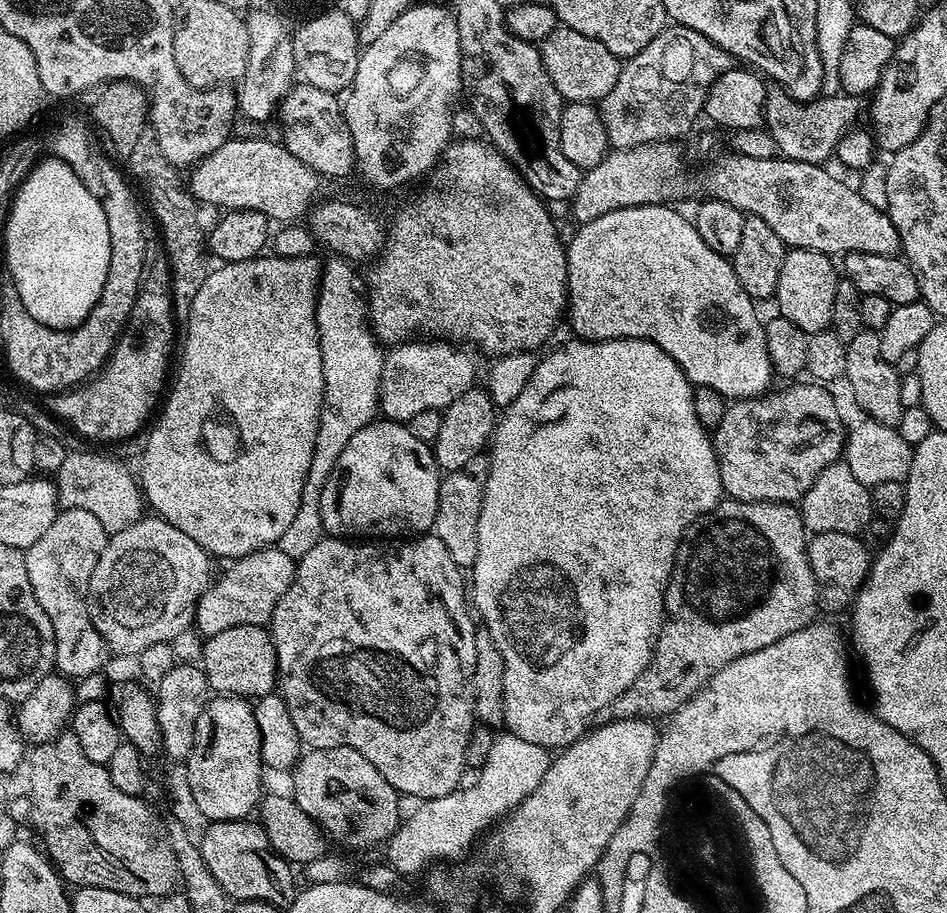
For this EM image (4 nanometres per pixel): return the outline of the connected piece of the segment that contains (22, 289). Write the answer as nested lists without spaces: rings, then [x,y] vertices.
[[[45,155],[30,170],[30,174],[22,182],[22,186],[16,192],[16,197],[12,203],[12,209],[8,212],[8,225],[2,233],[4,240],[4,260],[8,263],[8,272],[12,275],[12,280],[16,283],[15,299],[34,318],[34,322],[42,322],[42,326],[53,330],[76,330],[84,323],[90,310],[95,306],[102,294],[103,286],[106,284],[106,274],[110,270],[110,231],[107,225],[106,214],[103,212],[101,197],[90,194],[86,186],[82,186],[82,178],[70,170],[66,162],[59,160],[57,156]]]

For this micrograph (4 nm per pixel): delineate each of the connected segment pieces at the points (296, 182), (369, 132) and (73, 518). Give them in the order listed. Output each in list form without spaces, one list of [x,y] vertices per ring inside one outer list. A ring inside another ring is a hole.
[[[229,138],[214,154],[206,154],[191,169],[187,191],[201,205],[213,204],[219,210],[254,210],[269,221],[296,222],[311,209],[321,195],[322,178],[306,162],[298,162],[290,150],[276,140],[236,140]]]
[[[414,3],[361,51],[352,86],[342,100],[350,138],[354,138],[358,176],[360,172],[361,178],[376,188],[396,188],[407,180],[418,179],[423,172],[431,173],[453,139],[454,108],[448,104],[454,103],[461,92],[460,43],[455,15],[440,4]]]
[[[66,508],[57,511],[46,534],[42,534],[42,538],[24,552],[26,574],[34,590],[34,598],[38,598],[38,606],[46,610],[46,618],[50,618],[50,626],[54,630],[55,671],[65,678],[92,676],[104,664],[106,645],[100,631],[88,617],[86,593],[88,579],[102,550],[108,545],[109,535],[94,514]]]

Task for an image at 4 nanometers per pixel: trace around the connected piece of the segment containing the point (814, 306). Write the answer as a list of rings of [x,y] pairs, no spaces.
[[[793,248],[785,251],[784,261],[778,274],[774,304],[777,304],[779,315],[790,318],[798,330],[806,333],[827,332],[832,327],[835,292],[838,281],[838,268],[833,257],[815,252]]]

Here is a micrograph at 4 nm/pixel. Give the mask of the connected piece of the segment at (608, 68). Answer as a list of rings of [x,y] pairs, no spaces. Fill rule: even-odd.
[[[557,26],[554,34],[539,44],[540,57],[546,66],[546,74],[550,74],[550,82],[554,82],[554,90],[558,90],[561,101],[573,104],[591,104],[603,100],[610,90],[614,90],[614,82],[618,82],[618,74],[622,67],[621,57],[610,54],[602,42],[594,38],[586,38],[586,34],[578,34],[578,30]]]

